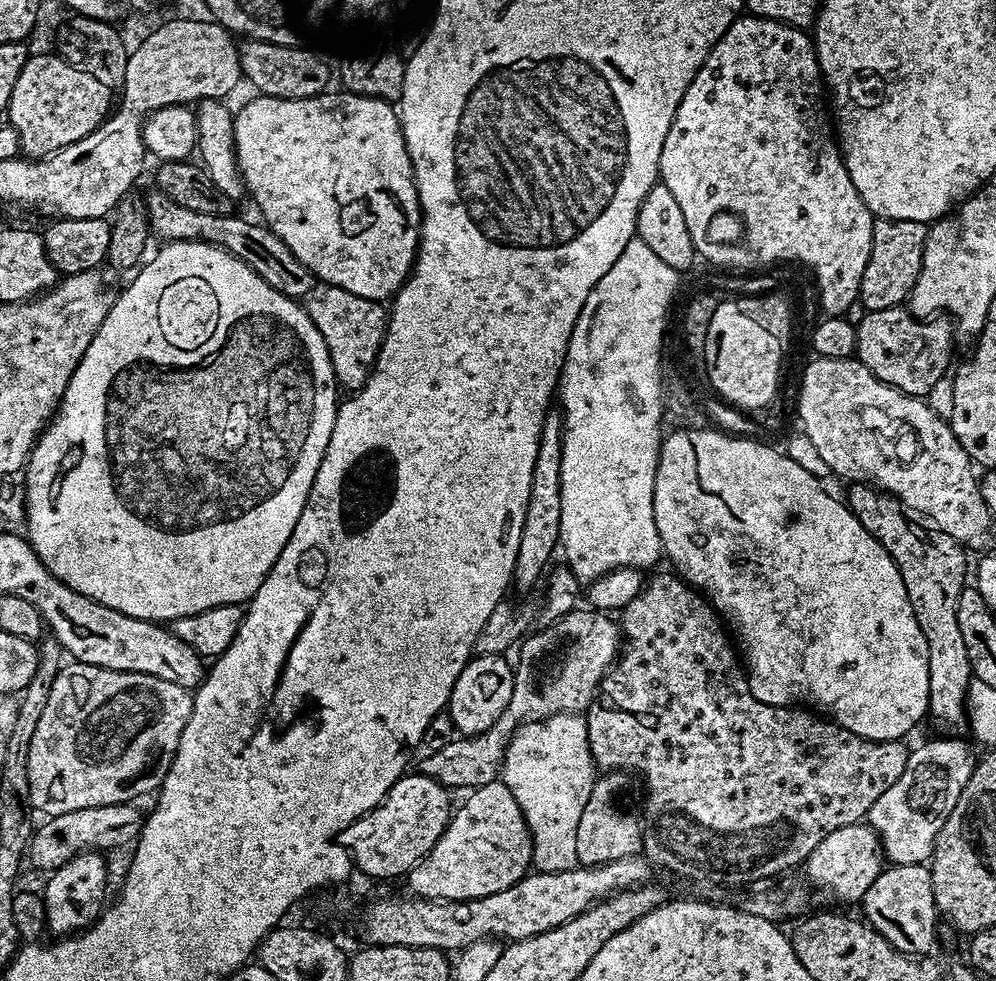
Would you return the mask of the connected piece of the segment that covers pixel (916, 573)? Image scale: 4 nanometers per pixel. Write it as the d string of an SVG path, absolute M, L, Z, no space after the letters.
M884 524L884 532L872 532L872 537L888 551L890 558L898 566L902 574L902 582L906 586L906 598L910 598L910 606L914 610L914 618L918 618L918 626L922 630L922 638L926 638L928 647L928 669L930 670L930 690L928 691L928 712L940 724L964 724L966 705L968 702L968 685L974 677L970 658L966 654L966 642L962 642L962 633L958 630L958 598L966 586L964 567L968 560L966 549L961 541L941 528L900 528L900 532L892 532L888 524Z

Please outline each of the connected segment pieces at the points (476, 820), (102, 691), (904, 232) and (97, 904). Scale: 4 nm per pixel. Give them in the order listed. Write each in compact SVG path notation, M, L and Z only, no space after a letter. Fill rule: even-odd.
M503 782L473 788L464 805L451 813L448 829L427 856L407 873L407 891L421 900L463 902L477 900L517 884L532 864L532 832Z
M68 662L61 667L60 672L54 678L53 686L50 687L46 708L38 720L33 740L29 743L29 786L26 789L26 796L30 801L31 807L33 804L38 811L45 812L43 814L45 817L69 814L71 811L85 810L90 807L127 804L139 801L139 796L144 796L147 792L155 793L166 778L166 774L174 762L174 754L180 745L182 730L192 713L193 693L189 689L183 688L182 685L166 682L166 678L154 678L154 674L123 672L121 676L116 676L116 680L112 680L112 684L108 684L108 688L100 688L100 672L96 672L97 669L98 666L90 666L79 662Z
M881 220L872 221L872 249L866 262L866 270L862 270L862 282L858 300L865 312L899 308L912 295L912 287L922 266L922 254L928 237L928 224L913 220Z
M82 850L75 853L63 866L55 868L44 888L45 917L53 928L62 933L70 934L78 929L86 928L94 919L97 919L103 909L104 888L106 886L105 856L96 850Z

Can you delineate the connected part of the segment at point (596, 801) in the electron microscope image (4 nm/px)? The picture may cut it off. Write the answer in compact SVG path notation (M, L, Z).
M617 770L604 772L593 783L591 796L587 800L586 809L582 812L578 835L575 838L576 860L581 867L609 864L611 861L618 861L624 856L637 853L641 849L644 833L642 834L639 820L634 815L619 810L614 800L619 796L627 780L630 780L629 773Z

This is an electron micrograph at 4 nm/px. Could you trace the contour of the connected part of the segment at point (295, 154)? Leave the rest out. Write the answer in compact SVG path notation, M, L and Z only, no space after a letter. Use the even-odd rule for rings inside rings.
M327 90L319 96L298 98L297 100L253 95L253 100L246 101L241 106L240 112L238 108L233 119L232 143L236 146L236 165L240 167L239 177L247 195L249 197L252 195L257 210L264 215L263 223L271 228L274 234L278 234L278 238L282 238L282 242L290 248L294 258L298 258L298 262L302 262L302 266L309 268L317 281L334 288L350 290L350 294L358 294L367 300L384 302L396 295L396 291L404 285L404 281L408 279L412 271L413 264L416 263L416 250L420 247L420 221L422 219L416 179L397 109L386 100L359 96L347 90L339 91Z

